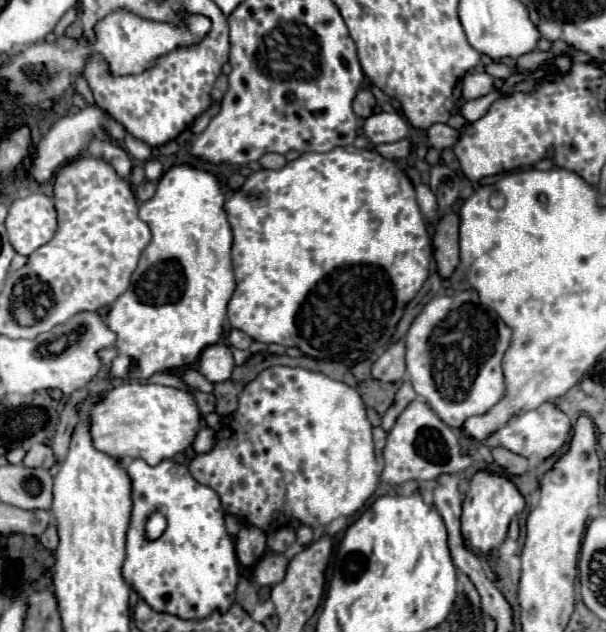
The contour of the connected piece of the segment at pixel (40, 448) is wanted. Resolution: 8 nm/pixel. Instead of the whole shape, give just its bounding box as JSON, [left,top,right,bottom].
[23,443,55,469]

